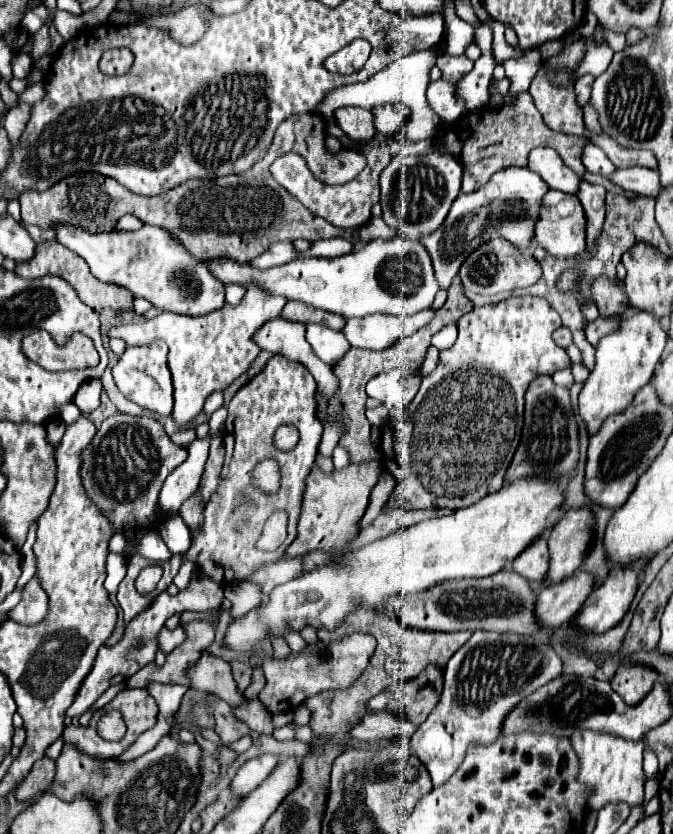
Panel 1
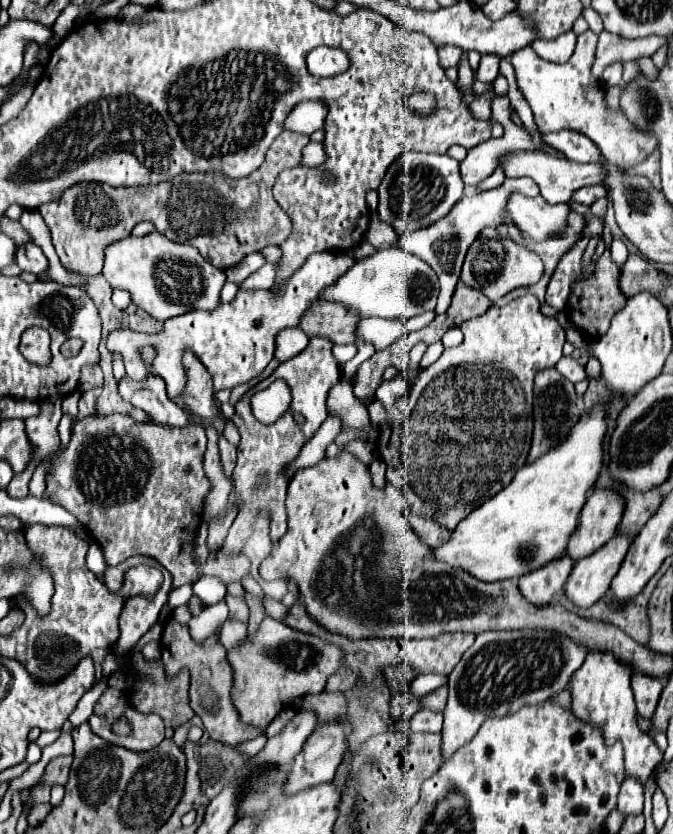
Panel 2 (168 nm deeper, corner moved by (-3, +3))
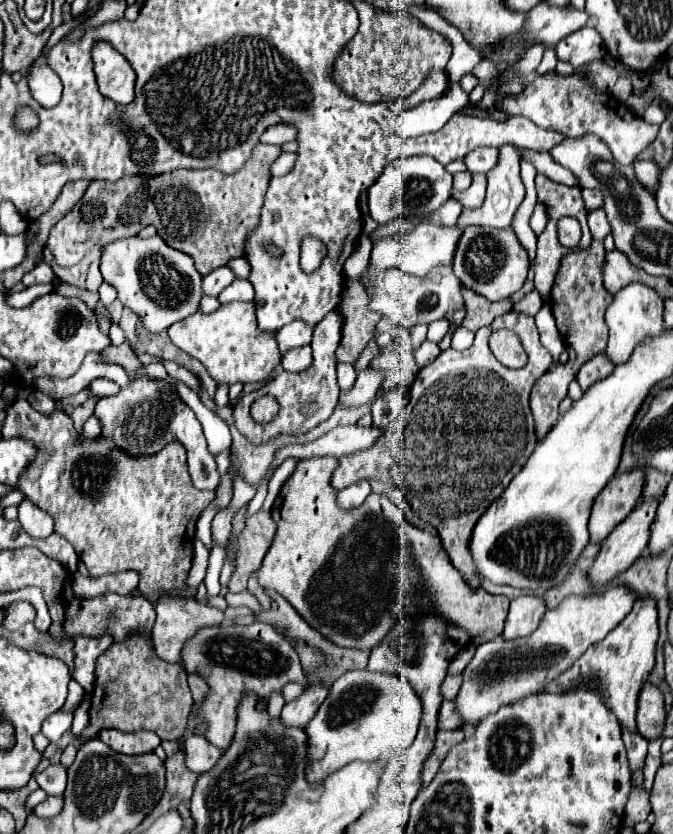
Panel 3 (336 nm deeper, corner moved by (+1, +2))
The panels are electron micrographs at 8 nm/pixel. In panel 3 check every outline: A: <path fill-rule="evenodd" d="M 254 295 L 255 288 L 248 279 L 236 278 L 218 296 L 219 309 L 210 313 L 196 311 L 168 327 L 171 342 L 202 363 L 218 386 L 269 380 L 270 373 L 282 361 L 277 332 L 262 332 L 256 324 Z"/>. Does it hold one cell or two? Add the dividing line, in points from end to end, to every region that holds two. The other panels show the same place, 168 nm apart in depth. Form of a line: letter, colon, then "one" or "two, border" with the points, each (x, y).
A: two, border (251, 302), (230, 301), (221, 304)

